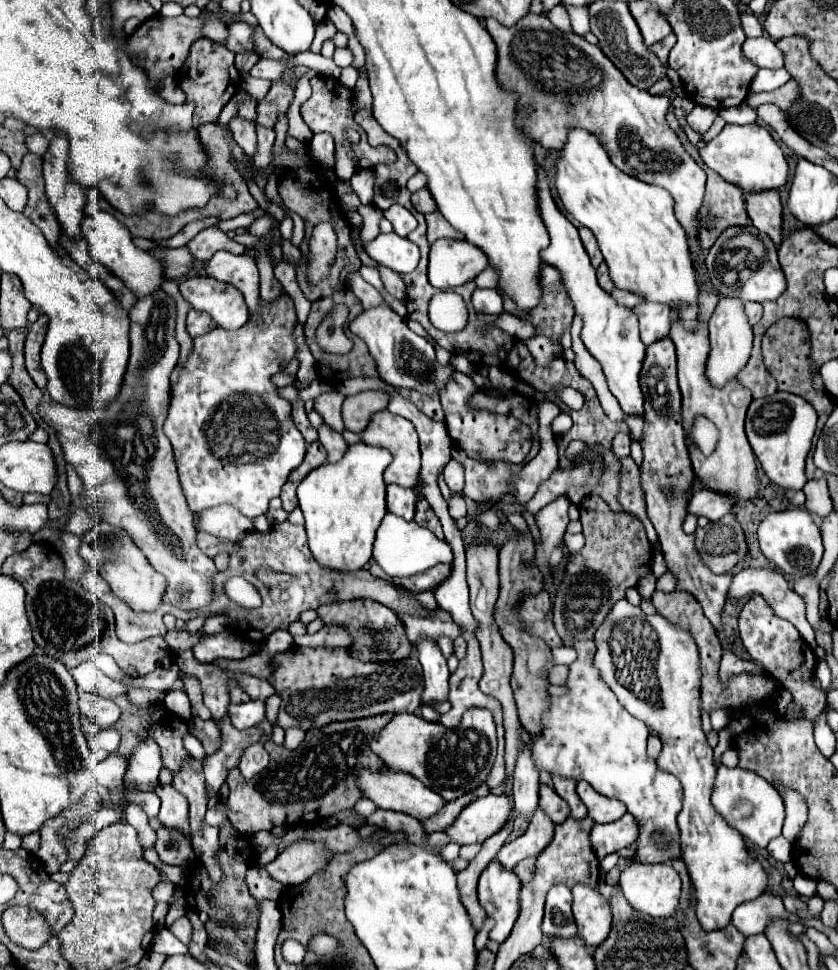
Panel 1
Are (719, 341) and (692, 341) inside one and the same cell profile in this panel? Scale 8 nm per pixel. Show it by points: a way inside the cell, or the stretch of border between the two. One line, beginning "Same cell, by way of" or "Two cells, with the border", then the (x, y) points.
Two cells, with the border (720, 296), (718, 305), (712, 312), (707, 325), (710, 353), (706, 360), (705, 375), (708, 382), (716, 388), (723, 388), (730, 380), (737, 379)

